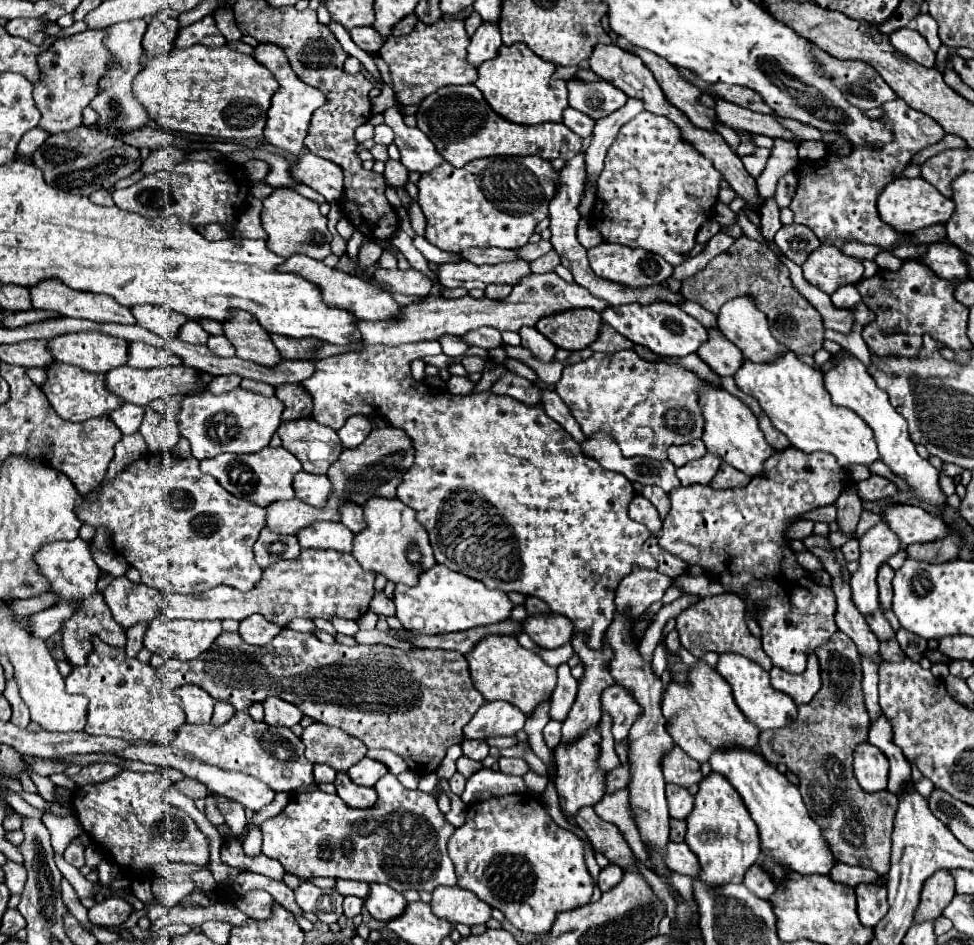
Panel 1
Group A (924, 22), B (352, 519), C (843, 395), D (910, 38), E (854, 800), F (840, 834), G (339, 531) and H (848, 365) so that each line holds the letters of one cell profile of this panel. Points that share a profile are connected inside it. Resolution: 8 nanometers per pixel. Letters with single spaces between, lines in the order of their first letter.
A
B
C H
D
E F
G

